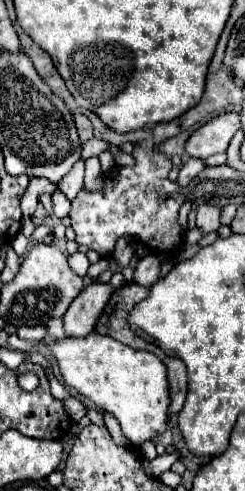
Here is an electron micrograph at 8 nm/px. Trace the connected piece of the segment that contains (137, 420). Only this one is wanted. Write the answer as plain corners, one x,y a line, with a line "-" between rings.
91,332
83,338
63,338
47,344
57,358
65,382
81,396
95,402
99,410
115,414
125,438
137,446
165,432
169,420
169,382
167,368
155,354
133,350
111,336

